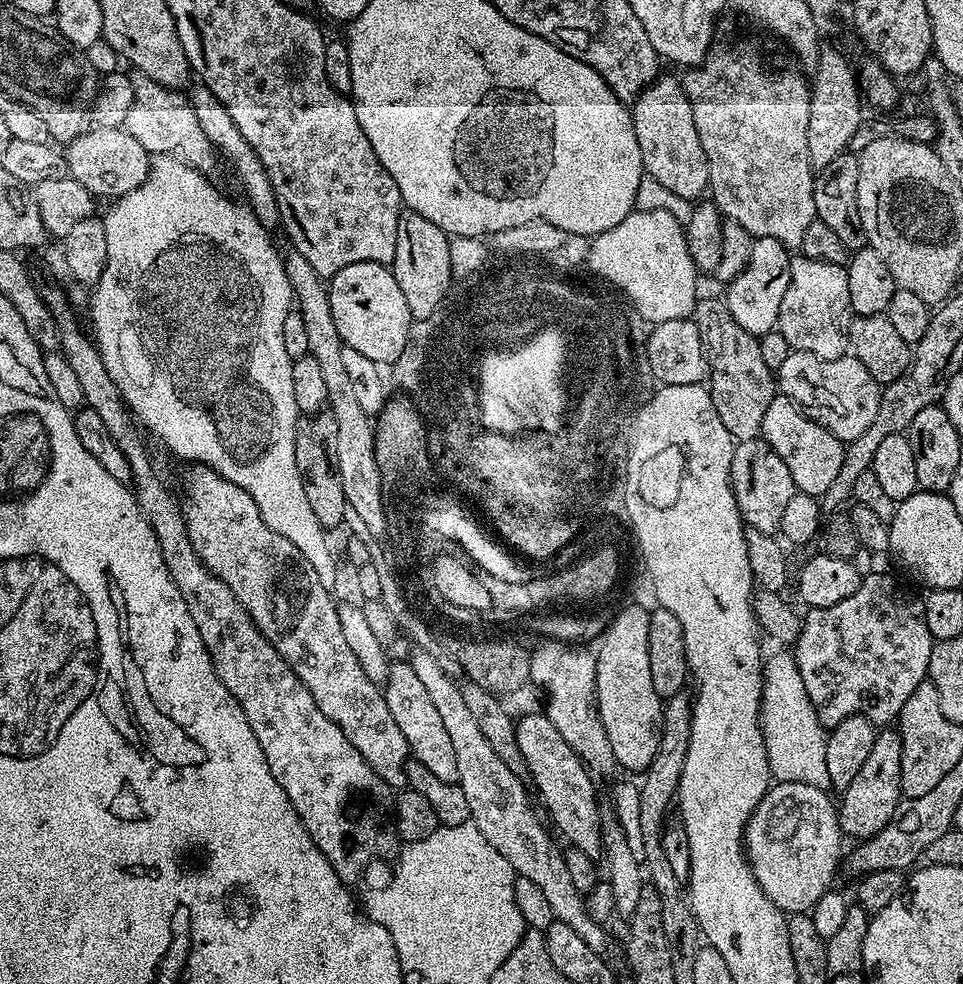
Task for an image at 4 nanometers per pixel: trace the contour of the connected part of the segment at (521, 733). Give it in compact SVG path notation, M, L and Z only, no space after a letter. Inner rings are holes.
M539 711L516 720L516 741L528 767L528 776L540 791L540 800L548 811L547 819L550 824L552 819L551 827L560 828L571 847L582 850L582 854L590 854L592 860L599 861L604 851L604 833L602 815L600 816L600 808L596 805L596 788L592 785L593 773L580 755L569 746L566 738L562 738L562 734L554 730L554 722L550 722L550 718Z

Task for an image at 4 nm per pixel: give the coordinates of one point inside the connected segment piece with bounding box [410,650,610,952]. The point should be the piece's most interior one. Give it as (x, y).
(499, 806)

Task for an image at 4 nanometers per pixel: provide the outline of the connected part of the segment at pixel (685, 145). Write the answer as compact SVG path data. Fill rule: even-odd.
M657 75L656 79L640 91L640 95L631 101L630 111L634 122L634 134L638 134L638 150L642 150L642 162L647 175L654 178L654 182L662 182L666 190L678 194L693 202L701 199L700 195L708 192L708 167L706 154L702 150L702 142L698 142L698 130L694 126L694 110L690 110L690 102L684 93L683 83L672 76Z

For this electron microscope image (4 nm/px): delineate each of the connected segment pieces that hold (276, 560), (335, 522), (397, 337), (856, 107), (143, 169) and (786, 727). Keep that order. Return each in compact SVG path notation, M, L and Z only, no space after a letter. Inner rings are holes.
M193 463L188 467L184 472L182 507L194 554L230 586L254 626L282 654L306 690L314 694L318 710L354 742L354 750L370 762L374 774L386 781L389 788L403 789L408 783L408 743L390 715L381 685L366 678L345 641L337 601L332 601L323 578L316 573L317 565L307 560L290 538L282 538L282 534L266 526L254 498L242 486L234 486L205 464Z
M321 410L297 419L294 458L298 462L314 518L318 518L325 530L339 529L343 525L343 511L348 508L348 503L342 494L342 478L338 474L338 422L334 422L332 411Z
M354 262L354 266L346 266L338 270L338 274L330 277L328 284L330 298L330 314L334 314L334 326L338 326L340 341L346 348L358 350L365 358L381 366L388 366L394 362L393 356L399 352L400 345L404 344L404 334L413 331L414 321L410 314L410 306L406 306L406 298L402 289L394 278L391 267L378 262Z
M821 47L820 56L814 65L816 77L811 77L810 126L808 127L808 157L813 169L830 166L834 158L849 151L849 144L860 124L866 120L865 105L857 77L848 69L844 56L836 48ZM860 100L861 104L860 105Z
M89 127L78 138L67 141L66 148L68 152L65 151L63 157L67 175L86 186L86 190L96 198L119 198L130 194L130 190L138 190L138 186L148 180L148 171L152 169L150 153L123 127Z
M788 650L776 651L780 652L763 661L764 685L760 699L760 729L766 742L766 758L770 762L770 770L779 783L802 782L806 786L827 789L830 785L830 774L826 771L826 730L810 702L810 694L806 694L802 674L798 674L795 655Z

